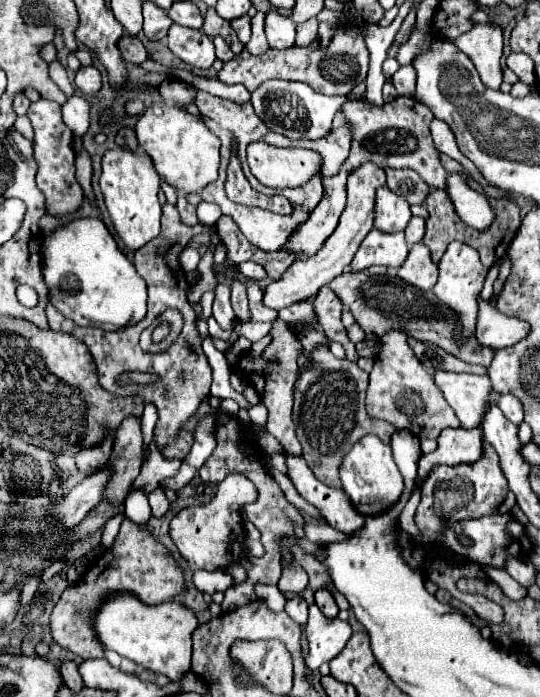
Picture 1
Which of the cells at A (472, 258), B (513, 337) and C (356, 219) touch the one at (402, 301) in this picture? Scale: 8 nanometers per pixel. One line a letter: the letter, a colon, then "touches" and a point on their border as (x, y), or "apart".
A: touches (454, 317)
B: touches (483, 344)
C: touches (335, 278)

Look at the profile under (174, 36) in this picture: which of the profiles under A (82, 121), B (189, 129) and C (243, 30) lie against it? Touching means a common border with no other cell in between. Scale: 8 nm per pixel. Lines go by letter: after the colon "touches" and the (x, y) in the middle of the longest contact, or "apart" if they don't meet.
A: apart
B: apart
C: apart

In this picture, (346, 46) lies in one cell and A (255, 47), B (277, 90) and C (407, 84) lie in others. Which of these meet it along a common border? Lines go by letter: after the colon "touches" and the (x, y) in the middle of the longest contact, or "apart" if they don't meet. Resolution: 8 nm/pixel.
A: touches (255, 55)
B: touches (300, 81)
C: apart

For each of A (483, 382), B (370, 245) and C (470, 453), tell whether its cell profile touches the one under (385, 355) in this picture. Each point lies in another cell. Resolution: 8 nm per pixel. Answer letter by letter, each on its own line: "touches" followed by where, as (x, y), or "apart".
A: touches (445, 399)
B: apart
C: touches (446, 428)

